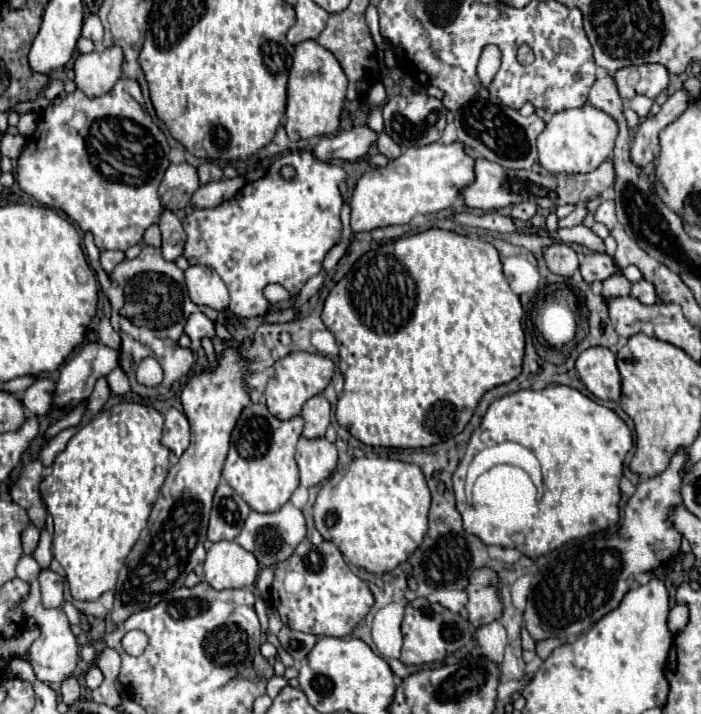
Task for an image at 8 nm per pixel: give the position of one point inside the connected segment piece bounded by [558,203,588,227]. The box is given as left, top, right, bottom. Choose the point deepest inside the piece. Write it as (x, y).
(577, 216)

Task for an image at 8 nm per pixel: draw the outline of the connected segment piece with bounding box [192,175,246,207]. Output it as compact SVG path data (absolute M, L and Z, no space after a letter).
M242 175L234 179L220 179L214 183L200 185L200 189L192 195L192 205L196 207L216 207L218 203L224 203L236 195L244 187L246 179Z

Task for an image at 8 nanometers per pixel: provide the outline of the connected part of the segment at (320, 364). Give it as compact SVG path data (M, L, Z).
M294 351L290 355L278 359L278 363L274 363L272 367L274 367L274 375L268 379L264 395L266 395L268 411L282 421L298 415L302 405L310 397L322 393L334 375L332 359L328 359L326 355L320 355L320 353L306 353L306 351Z

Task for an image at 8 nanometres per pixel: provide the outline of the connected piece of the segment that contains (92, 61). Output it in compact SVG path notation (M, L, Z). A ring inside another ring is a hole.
M112 45L102 51L78 55L74 61L74 73L74 83L86 97L106 95L122 77L122 49Z

